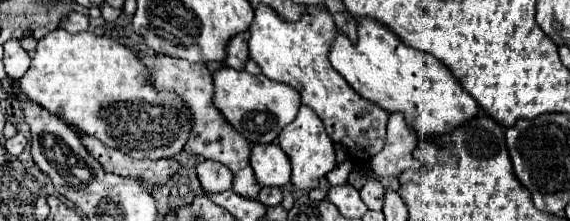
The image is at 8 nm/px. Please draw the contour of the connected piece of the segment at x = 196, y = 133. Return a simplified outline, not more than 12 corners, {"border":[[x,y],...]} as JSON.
{"border":[[157,53],[153,85],[177,93],[193,127],[183,153],[227,165],[257,197],[251,143],[213,103],[207,65]]}

